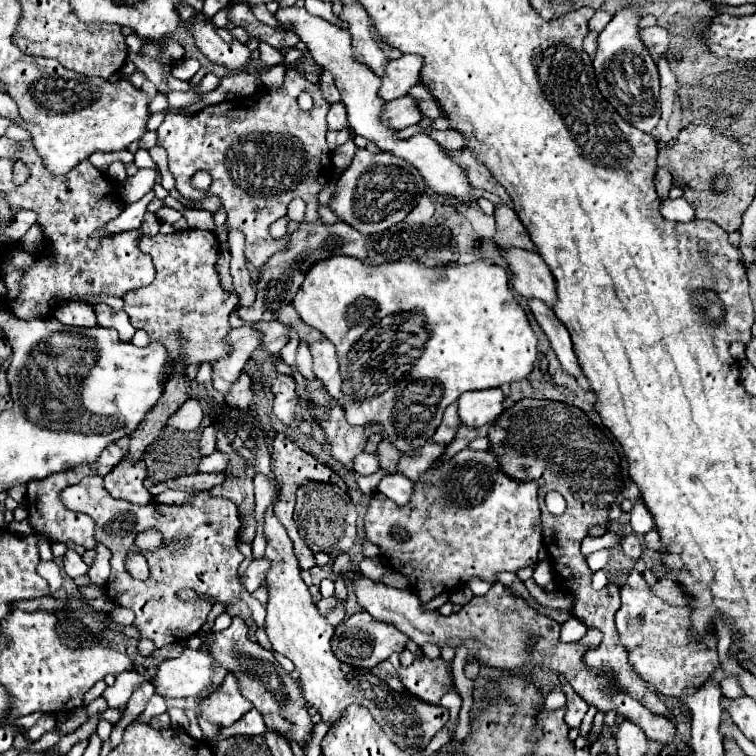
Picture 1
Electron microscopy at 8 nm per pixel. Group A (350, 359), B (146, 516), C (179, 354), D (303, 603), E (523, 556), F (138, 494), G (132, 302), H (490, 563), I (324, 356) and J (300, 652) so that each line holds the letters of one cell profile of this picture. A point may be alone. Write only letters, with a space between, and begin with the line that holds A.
A
B
C G
D J
E H
F
I

